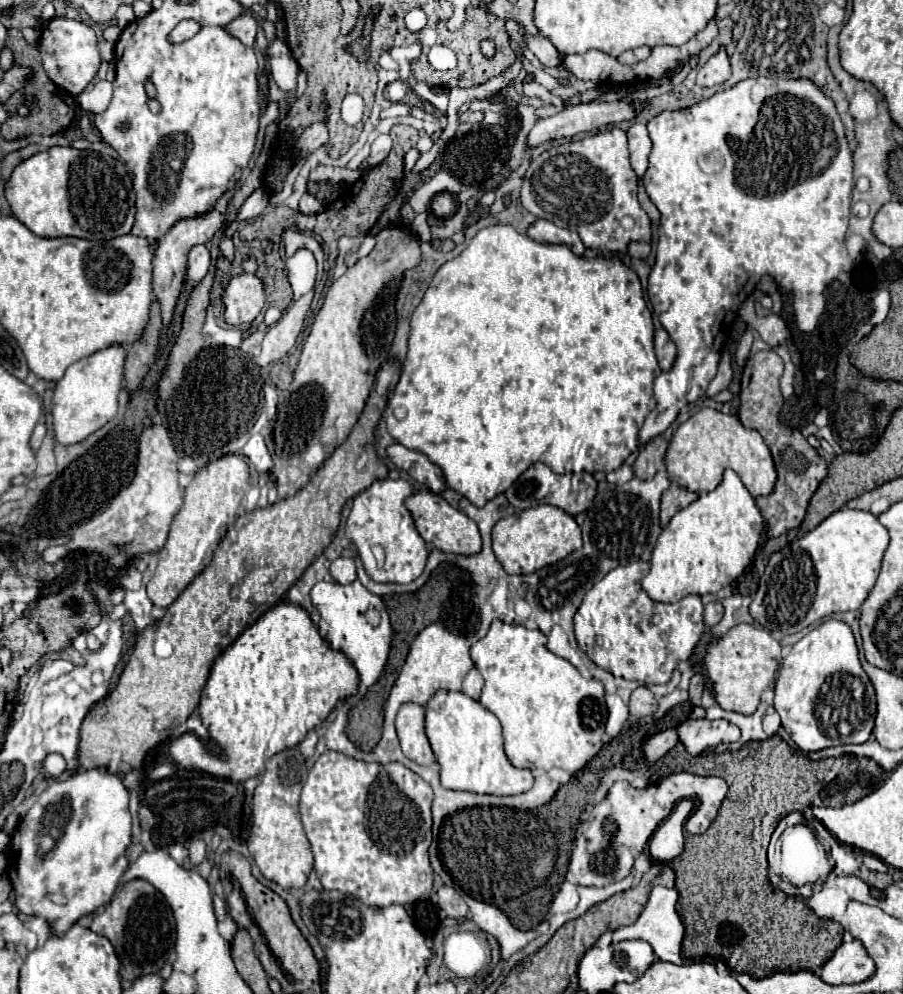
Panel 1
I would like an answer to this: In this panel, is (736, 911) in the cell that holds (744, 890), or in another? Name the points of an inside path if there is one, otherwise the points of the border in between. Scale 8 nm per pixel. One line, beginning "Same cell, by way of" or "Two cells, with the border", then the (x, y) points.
Same cell, by way of (743, 902)

